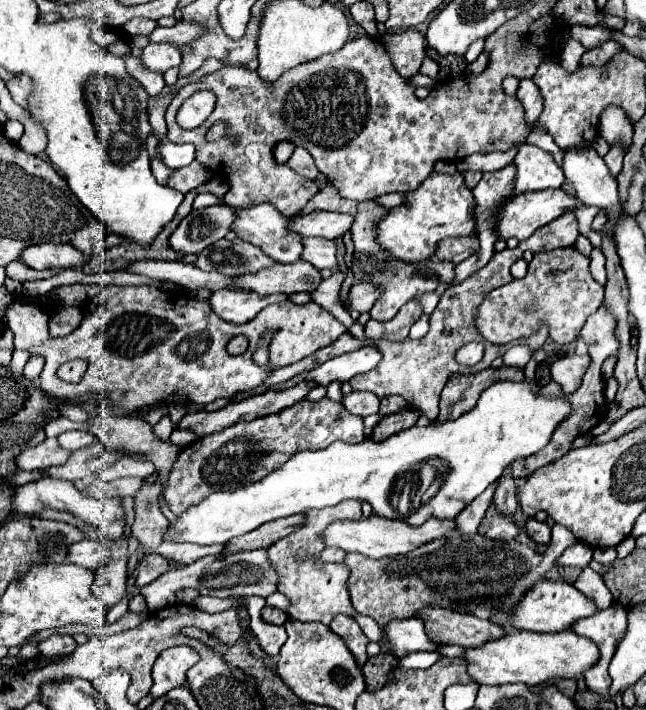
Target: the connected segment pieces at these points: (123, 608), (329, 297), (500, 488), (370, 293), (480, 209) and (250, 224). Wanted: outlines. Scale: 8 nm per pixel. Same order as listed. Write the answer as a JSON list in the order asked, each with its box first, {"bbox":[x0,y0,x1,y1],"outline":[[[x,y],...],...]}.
[{"bbox":[108,596,128,624],"outline":[[[124,596],[124,600],[120,600],[120,604],[114,604],[110,608],[110,614],[108,614],[108,624],[114,624],[116,620],[120,620],[122,614],[128,612],[128,596]]]},{"bbox":[310,270,354,328],"outline":[[[338,270],[328,280],[324,280],[316,290],[312,290],[310,298],[316,304],[320,304],[322,308],[326,308],[328,312],[332,312],[340,322],[344,322],[346,328],[350,328],[354,324],[354,320],[352,320],[352,316],[348,314],[348,310],[338,300],[338,292],[340,292],[342,282],[344,282],[344,274]]]},{"bbox":[494,466,518,514],"outline":[[[508,466],[504,474],[500,476],[500,482],[496,482],[496,492],[494,492],[494,504],[500,508],[504,514],[514,514],[518,500],[516,500],[516,486],[518,482],[512,476],[512,468]]]},{"bbox":[346,282,378,312],"outline":[[[354,282],[352,288],[348,290],[346,296],[346,308],[348,310],[356,310],[356,312],[370,312],[372,304],[376,302],[378,296],[378,288],[374,288],[368,282]]]},{"bbox":[454,163,516,284],"outline":[[[512,163],[502,168],[502,170],[486,172],[482,176],[482,180],[476,184],[476,188],[472,188],[472,196],[476,198],[474,214],[476,214],[476,228],[480,248],[478,252],[474,252],[470,258],[466,258],[464,262],[460,262],[456,266],[456,280],[454,280],[454,284],[458,284],[460,280],[466,280],[470,274],[474,274],[476,270],[484,268],[488,264],[488,260],[492,258],[492,254],[494,254],[494,242],[498,240],[498,234],[496,234],[496,214],[500,210],[500,204],[504,204],[514,194],[514,176],[516,176],[516,168]]]},{"bbox":[232,204,302,262],"outline":[[[272,204],[236,208],[236,220],[232,232],[244,242],[258,246],[274,262],[296,262],[300,260],[302,244],[296,232],[288,232],[286,218],[272,208]]]}]

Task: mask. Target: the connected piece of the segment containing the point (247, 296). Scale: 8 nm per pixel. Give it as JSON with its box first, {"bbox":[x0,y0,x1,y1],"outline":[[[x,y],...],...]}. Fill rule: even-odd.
{"bbox":[210,290,288,324],"outline":[[[216,290],[210,298],[210,306],[220,318],[224,318],[232,324],[244,324],[244,322],[252,320],[268,304],[276,304],[276,302],[284,302],[284,300],[288,300],[286,294],[260,296],[256,292]]]}

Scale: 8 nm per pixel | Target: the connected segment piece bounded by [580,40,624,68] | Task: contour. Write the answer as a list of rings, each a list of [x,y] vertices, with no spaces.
[[[609,40],[599,47],[587,50],[582,55],[580,62],[582,66],[593,65],[600,68],[621,50],[624,50],[624,48],[620,44],[613,40]]]

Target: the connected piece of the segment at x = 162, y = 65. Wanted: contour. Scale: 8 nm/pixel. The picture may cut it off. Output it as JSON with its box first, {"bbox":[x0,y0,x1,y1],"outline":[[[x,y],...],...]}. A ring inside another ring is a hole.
{"bbox":[142,42,182,72],"outline":[[[150,42],[142,50],[142,62],[150,70],[166,72],[168,68],[174,68],[182,62],[182,54],[180,54],[180,48],[176,44],[166,44],[166,42],[154,44],[154,42]]]}

